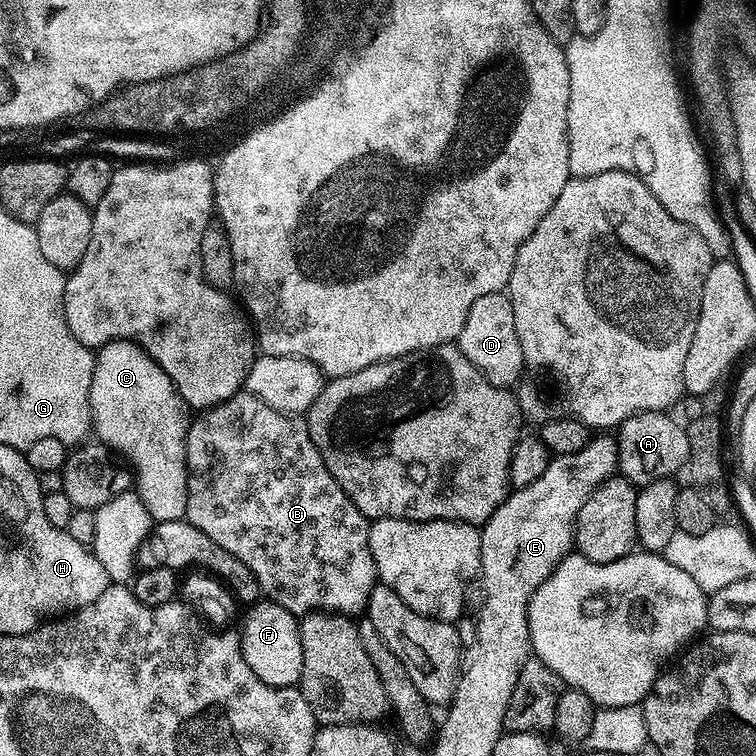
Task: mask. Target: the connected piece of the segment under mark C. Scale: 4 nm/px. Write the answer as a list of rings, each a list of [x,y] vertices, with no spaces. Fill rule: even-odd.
[[[115,340],[102,345],[95,353],[95,358],[94,378],[90,378],[90,410],[95,439],[107,445],[113,453],[121,452],[129,460],[127,463],[134,469],[135,491],[139,493],[153,521],[170,522],[185,519],[188,497],[186,442],[190,412],[184,399],[177,394],[162,366],[150,359],[130,340]]]

